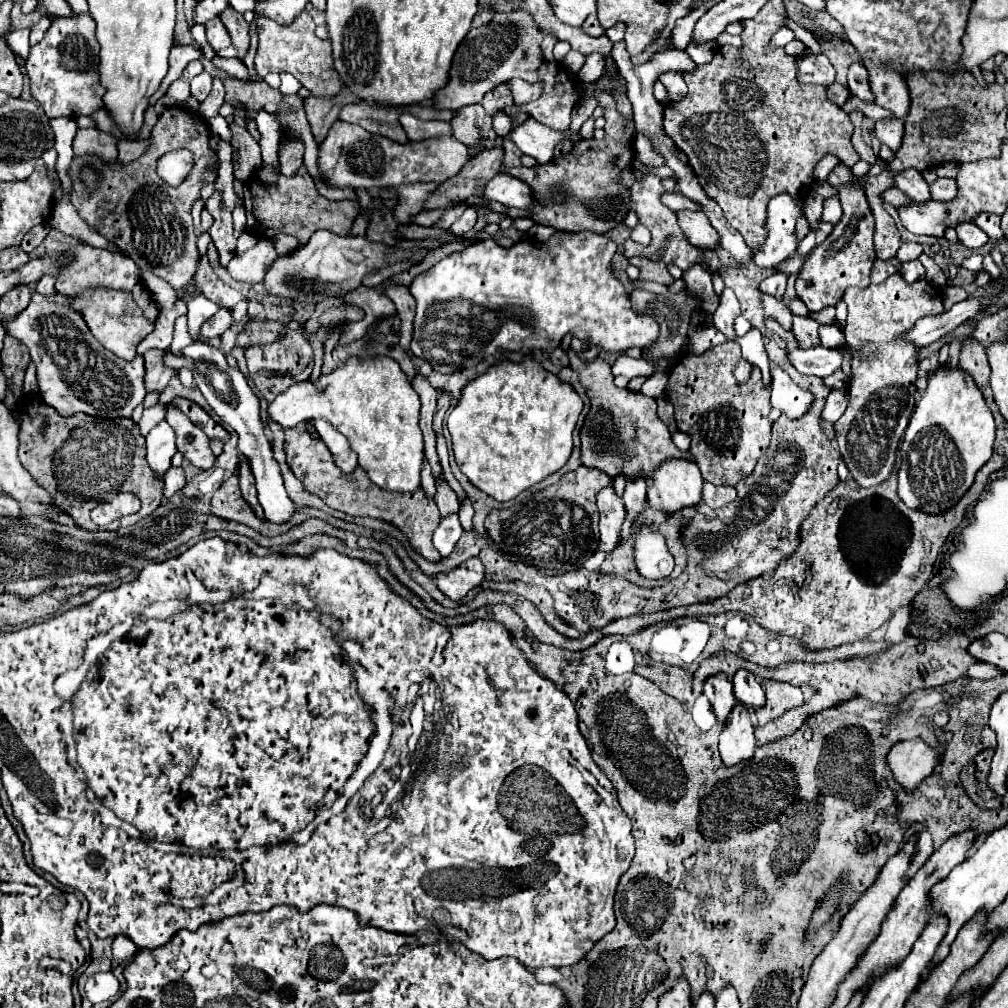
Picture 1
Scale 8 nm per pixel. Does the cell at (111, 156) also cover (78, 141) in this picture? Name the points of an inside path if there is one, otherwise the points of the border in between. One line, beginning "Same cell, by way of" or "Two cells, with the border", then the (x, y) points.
Same cell, by way of (95, 146)

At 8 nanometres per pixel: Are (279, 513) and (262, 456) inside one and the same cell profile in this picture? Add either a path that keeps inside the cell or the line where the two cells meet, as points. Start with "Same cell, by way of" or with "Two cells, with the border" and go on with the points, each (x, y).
Same cell, by way of (268, 467)

